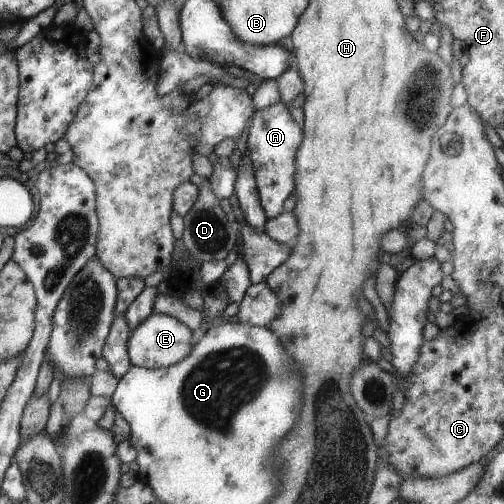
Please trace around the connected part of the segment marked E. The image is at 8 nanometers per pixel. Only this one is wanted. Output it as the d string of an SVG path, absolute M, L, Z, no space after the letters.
M151 313L141 324L137 324L127 338L127 356L130 364L146 369L165 368L189 354L191 329L172 316Z

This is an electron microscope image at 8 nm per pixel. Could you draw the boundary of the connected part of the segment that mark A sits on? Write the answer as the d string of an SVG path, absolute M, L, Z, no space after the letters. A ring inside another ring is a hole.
M275 103L251 115L249 134L245 140L247 154L253 166L257 196L267 218L281 212L281 204L293 193L295 188L295 154L301 142L302 130L298 117L283 103Z

